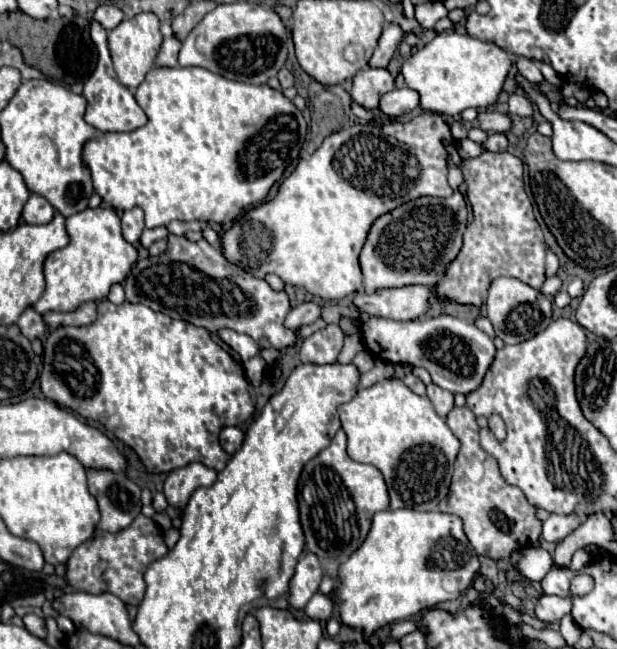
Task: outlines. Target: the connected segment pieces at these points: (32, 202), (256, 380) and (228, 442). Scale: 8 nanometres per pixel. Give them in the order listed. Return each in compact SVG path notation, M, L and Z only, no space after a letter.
M30 194L30 200L24 206L22 218L28 224L48 224L54 218L54 214L56 214L56 210L52 208L52 204L46 198L42 198L38 194Z
M254 356L254 358L250 358L250 360L244 362L246 376L248 376L248 380L250 380L256 388L260 388L262 382L264 382L264 368L266 368L266 362L264 362L260 356Z
M228 426L220 432L220 444L228 454L234 454L242 446L242 440L244 440L244 432L236 426Z

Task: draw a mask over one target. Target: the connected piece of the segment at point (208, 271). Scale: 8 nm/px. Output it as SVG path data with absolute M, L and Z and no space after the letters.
M170 234L166 252L138 260L132 266L124 290L128 302L144 304L170 318L202 326L208 332L230 328L248 334L260 348L282 350L294 346L298 340L296 332L284 326L284 318L290 312L286 292L274 292L266 280L254 278L250 272L226 262L226 258L206 240L190 242L184 236Z

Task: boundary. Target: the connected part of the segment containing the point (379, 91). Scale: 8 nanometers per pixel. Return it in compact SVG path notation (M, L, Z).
M364 68L352 78L352 98L364 108L378 108L380 96L394 88L394 76L388 68Z

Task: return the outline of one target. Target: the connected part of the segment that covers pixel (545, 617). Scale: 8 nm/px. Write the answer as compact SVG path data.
M544 594L536 602L534 616L544 624L554 624L554 622L560 622L566 614L570 614L570 608L572 608L572 602L568 598L558 598L558 596L546 596Z

